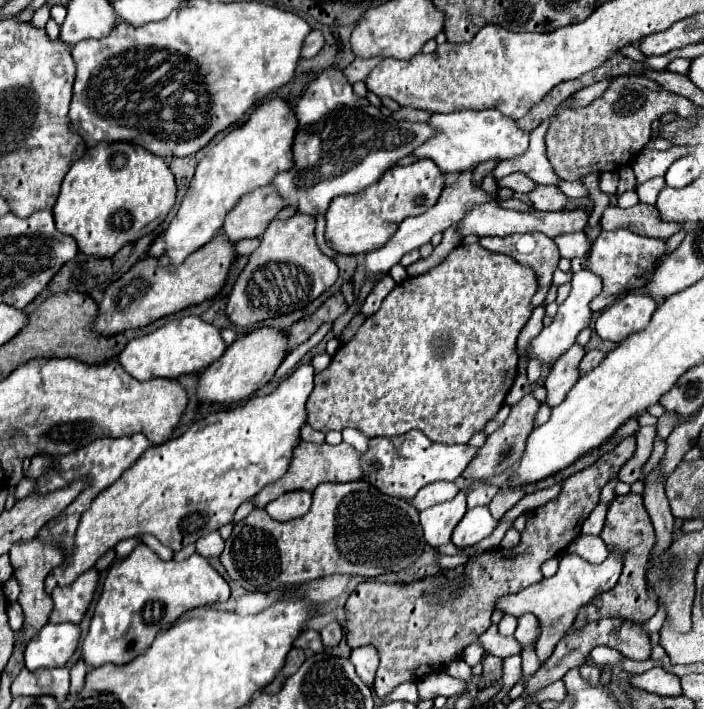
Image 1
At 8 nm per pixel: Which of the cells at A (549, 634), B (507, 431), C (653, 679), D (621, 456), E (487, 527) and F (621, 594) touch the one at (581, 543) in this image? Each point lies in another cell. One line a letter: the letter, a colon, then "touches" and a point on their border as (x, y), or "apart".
A: touches (588, 560)
B: apart
C: apart
D: touches (572, 540)
E: apart
F: touches (603, 541)

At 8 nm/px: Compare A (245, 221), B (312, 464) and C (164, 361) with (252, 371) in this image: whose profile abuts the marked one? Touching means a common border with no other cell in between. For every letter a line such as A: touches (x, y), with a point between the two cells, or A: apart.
A: apart
B: apart
C: touches (213, 362)

